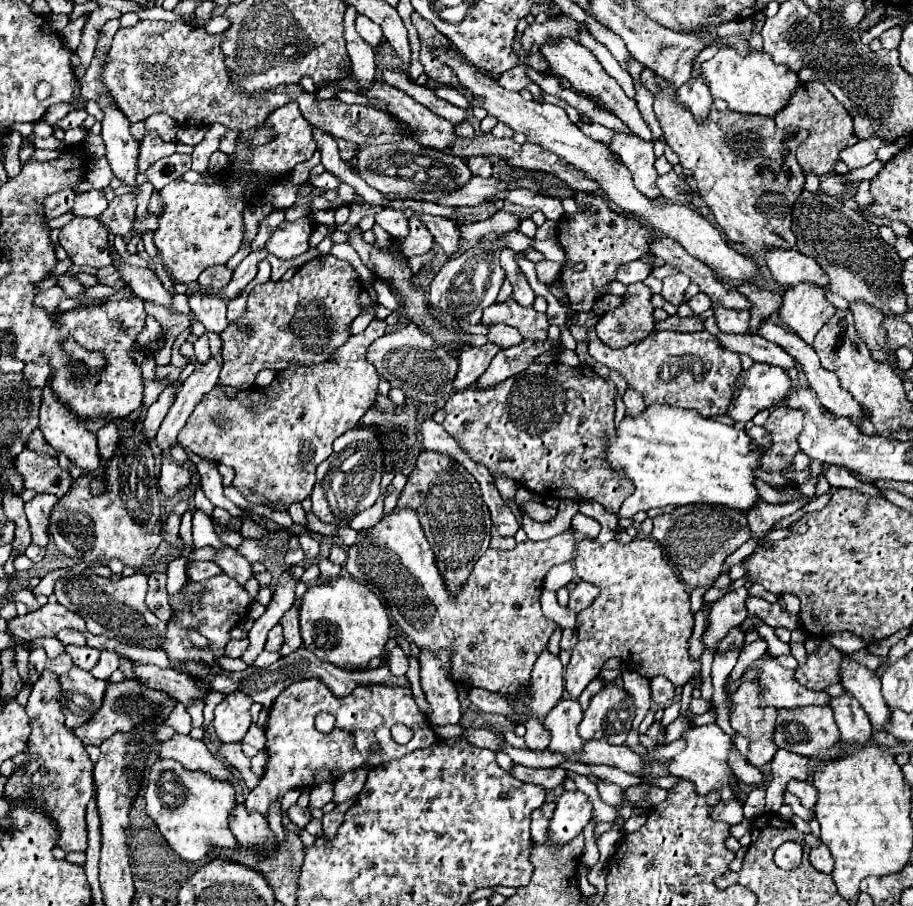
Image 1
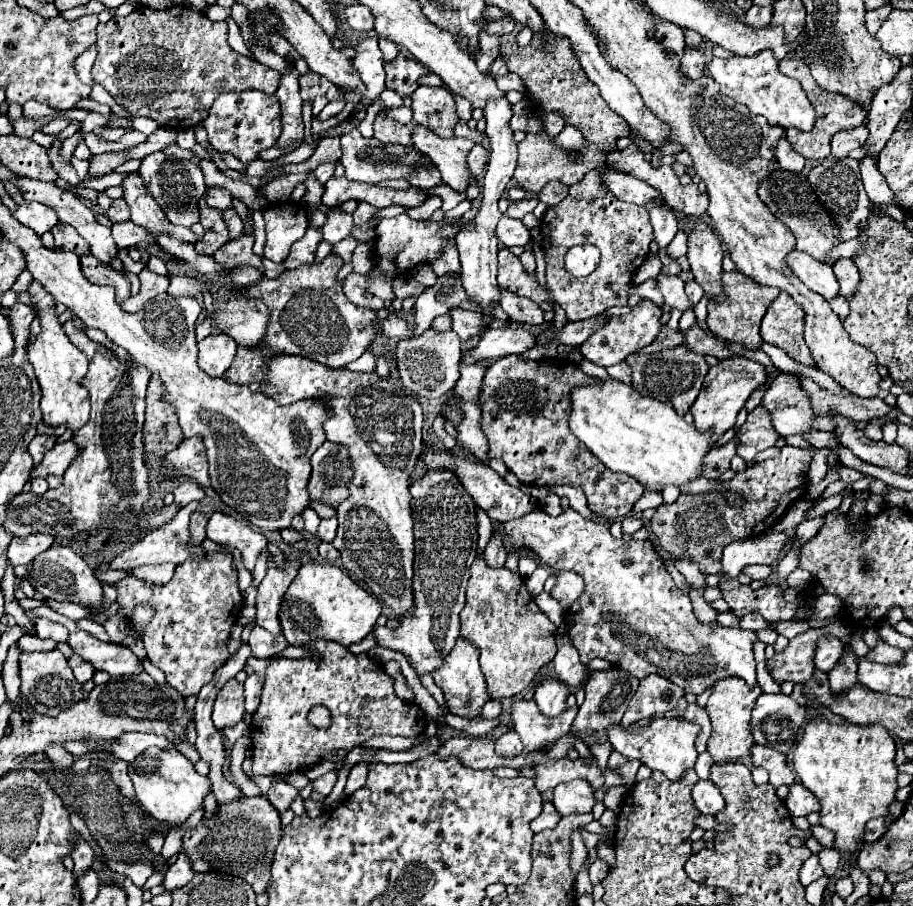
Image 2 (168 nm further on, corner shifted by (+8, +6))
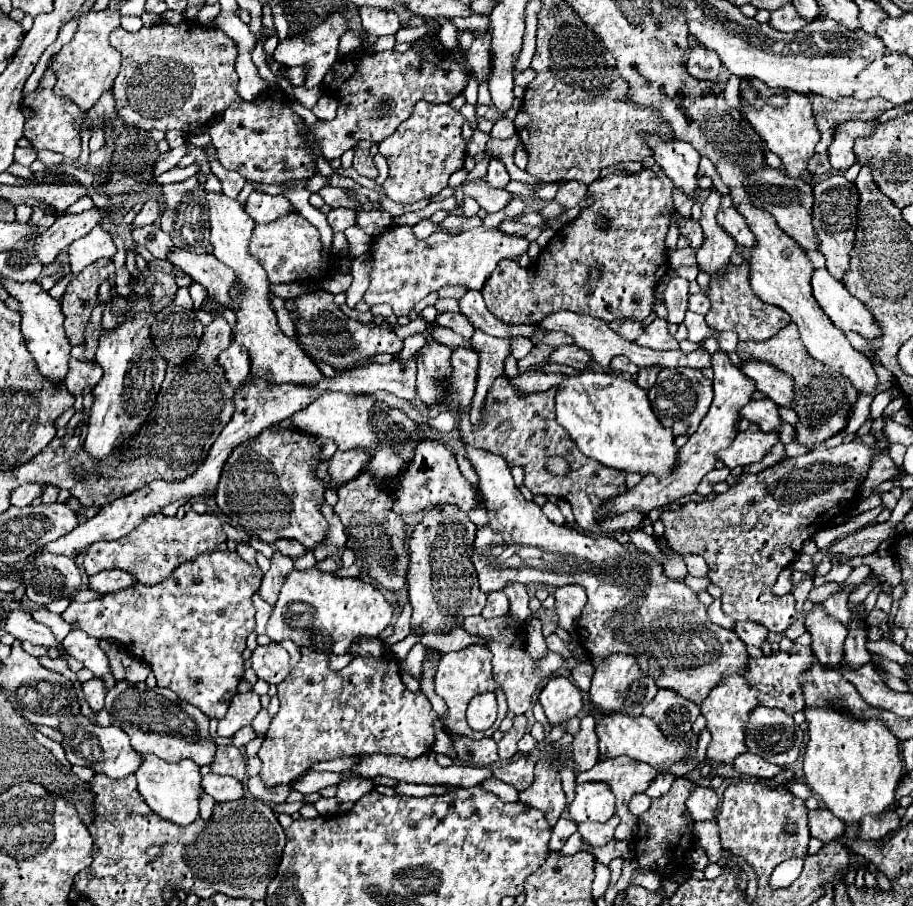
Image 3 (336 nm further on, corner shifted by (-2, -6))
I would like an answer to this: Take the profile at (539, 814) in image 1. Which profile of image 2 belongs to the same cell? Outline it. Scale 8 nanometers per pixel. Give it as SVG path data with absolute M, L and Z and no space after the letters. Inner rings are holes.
M551 802L543 804L543 812L531 822L531 830L533 832L543 832L543 830L551 830L557 826L557 822L561 820L561 816L557 814L555 806Z

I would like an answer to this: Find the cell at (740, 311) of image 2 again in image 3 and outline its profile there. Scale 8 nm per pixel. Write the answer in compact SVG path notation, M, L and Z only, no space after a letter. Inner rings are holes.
M747 262L741 266L729 266L727 268L727 276L725 278L711 278L711 290L707 292L709 300L711 300L711 310L707 312L705 320L711 328L715 330L731 330L737 332L741 342L747 340L755 340L755 342L763 342L771 336L775 336L783 326L787 326L787 322L791 320L787 312L783 312L779 306L771 306L765 304L763 300L759 300L751 286L749 286L749 266Z

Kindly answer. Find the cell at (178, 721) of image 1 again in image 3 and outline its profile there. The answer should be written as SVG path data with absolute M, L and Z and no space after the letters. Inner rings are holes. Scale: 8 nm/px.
M213 772L203 776L203 788L217 802L239 800L243 796L243 784L241 782L237 782L235 778L229 778L229 776L213 774Z

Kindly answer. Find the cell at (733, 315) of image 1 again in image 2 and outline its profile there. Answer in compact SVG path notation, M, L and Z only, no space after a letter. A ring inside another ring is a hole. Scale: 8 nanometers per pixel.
M695 222L689 230L689 252L687 252L691 272L695 274L695 282L701 284L709 298L723 298L721 284L721 258L723 248L713 232L713 228L705 222Z

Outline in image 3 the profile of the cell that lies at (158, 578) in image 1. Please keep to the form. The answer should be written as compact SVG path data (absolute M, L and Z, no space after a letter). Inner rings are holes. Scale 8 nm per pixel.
M189 510L179 520L175 516L169 518L159 512L147 518L143 524L139 524L135 530L131 530L127 536L119 540L111 540L111 542L103 540L103 542L91 544L83 556L83 568L87 574L99 574L101 570L111 570L111 568L127 570L135 574L135 578L141 584L153 586L169 578L171 572L181 564L195 560L203 552L217 550L217 544L225 540L227 536L221 528L221 522L211 514L197 514Z

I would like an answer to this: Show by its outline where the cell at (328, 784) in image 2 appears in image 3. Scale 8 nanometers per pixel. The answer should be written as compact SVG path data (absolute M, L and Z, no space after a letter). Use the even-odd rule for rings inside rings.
M349 778L337 786L337 802L357 802L363 794L373 790L373 782L365 778Z

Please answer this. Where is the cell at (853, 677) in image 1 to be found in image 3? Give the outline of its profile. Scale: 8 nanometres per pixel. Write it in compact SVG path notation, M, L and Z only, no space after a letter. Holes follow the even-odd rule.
M817 604L813 612L807 616L805 628L813 636L811 648L817 660L825 668L837 668L839 662L843 660L843 644L847 638L847 628L839 620L827 616L821 604Z

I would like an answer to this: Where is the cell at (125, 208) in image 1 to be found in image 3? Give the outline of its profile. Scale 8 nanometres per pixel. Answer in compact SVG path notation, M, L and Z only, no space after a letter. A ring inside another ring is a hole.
M147 200L145 206L141 208L141 212L135 216L131 228L141 228L141 226L155 224L159 216L161 216L161 204L157 200Z

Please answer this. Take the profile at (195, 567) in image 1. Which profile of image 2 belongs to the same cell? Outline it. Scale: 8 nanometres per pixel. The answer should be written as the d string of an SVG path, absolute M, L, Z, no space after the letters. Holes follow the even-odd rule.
M93 570L95 578L103 584L113 584L113 582L119 582L123 576L129 576L131 572L117 572L117 570Z

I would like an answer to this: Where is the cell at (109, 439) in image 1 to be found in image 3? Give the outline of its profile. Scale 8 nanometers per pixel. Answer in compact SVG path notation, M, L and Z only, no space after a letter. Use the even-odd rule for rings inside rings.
M39 482L19 486L19 488L11 494L11 504L15 504L15 506L27 506L27 504L31 504L35 498L39 498L39 496L43 494L45 486L47 486L47 484L39 484Z

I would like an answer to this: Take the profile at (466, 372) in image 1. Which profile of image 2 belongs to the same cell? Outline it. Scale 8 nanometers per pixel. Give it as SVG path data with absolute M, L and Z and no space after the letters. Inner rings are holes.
M497 328L487 330L479 342L479 346L467 356L467 358L485 358L485 360L497 360L509 354L523 354L531 350L537 342L537 336L531 334L525 328Z

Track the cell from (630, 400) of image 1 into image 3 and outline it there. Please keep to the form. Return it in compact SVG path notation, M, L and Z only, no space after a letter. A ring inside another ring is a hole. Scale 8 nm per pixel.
M623 356L615 358L615 360L611 362L611 368L623 372L623 374L625 374L627 378L631 378L631 380L635 380L635 378L637 378L637 372L639 372L639 368L637 368L629 358L623 358Z

